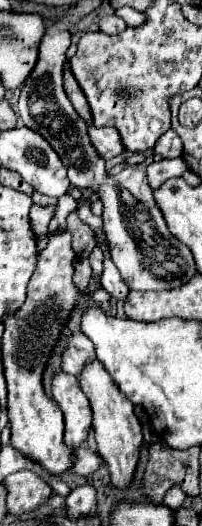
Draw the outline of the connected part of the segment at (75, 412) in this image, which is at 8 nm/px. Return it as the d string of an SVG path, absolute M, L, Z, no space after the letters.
M65 372L55 374L53 378L53 398L61 406L65 416L65 444L69 448L79 448L91 430L91 406L83 394L79 380L71 378Z

